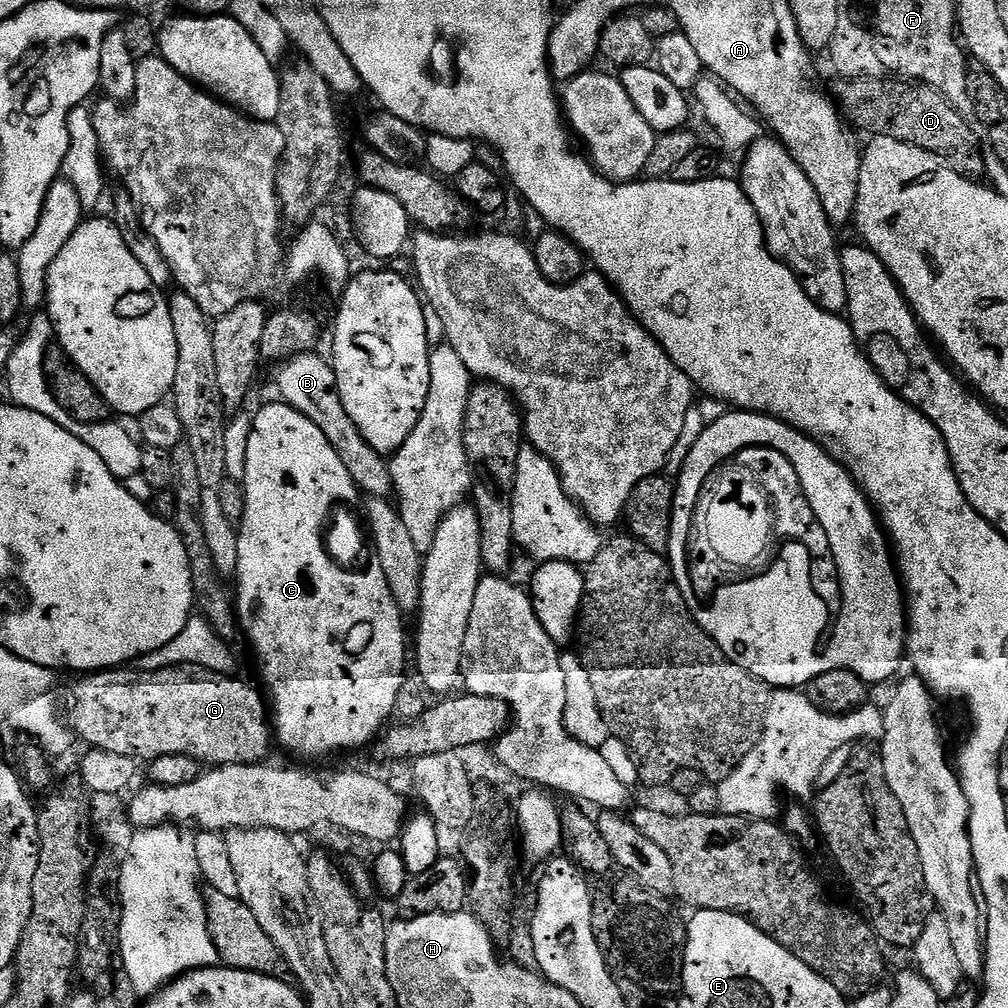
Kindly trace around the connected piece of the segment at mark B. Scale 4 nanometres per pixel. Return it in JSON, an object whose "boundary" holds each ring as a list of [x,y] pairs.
{"boundary":[[[315,351],[303,352],[297,356],[289,356],[279,365],[276,372],[276,388],[280,391],[279,399],[294,410],[298,410],[322,434],[326,434],[326,442],[338,450],[338,458],[350,470],[350,478],[354,478],[357,488],[368,498],[388,498],[393,495],[392,470],[389,461],[362,438],[358,426],[346,414],[346,406],[342,406],[342,398],[338,394],[336,372],[327,359],[316,356]]]}

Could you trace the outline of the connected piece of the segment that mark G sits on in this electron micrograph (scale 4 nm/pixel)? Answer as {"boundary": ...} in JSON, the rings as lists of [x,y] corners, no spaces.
{"boundary":[[[174,666],[173,668],[163,668],[162,670],[105,670],[95,674],[84,674],[79,677],[77,684],[72,684],[68,688],[68,693],[62,696],[62,708],[68,711],[66,715],[66,724],[77,737],[80,736],[88,743],[89,749],[101,748],[110,754],[126,754],[140,762],[151,762],[162,758],[166,754],[186,754],[190,758],[199,760],[204,766],[219,766],[222,764],[259,764],[267,761],[268,751],[274,748],[274,728],[270,723],[270,712],[266,707],[266,700],[263,695],[260,696],[248,684],[236,680],[232,676],[223,676],[217,672],[206,670],[202,666]]]}

